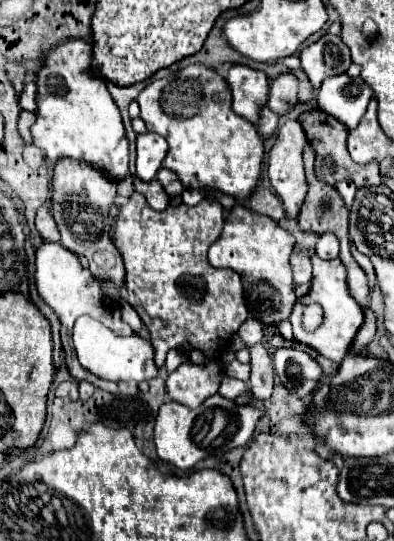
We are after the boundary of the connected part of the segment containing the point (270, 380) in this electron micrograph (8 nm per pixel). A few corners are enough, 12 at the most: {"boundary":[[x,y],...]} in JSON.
{"boundary":[[250,349],[250,389],[266,401],[274,387],[274,367],[268,349]]}

